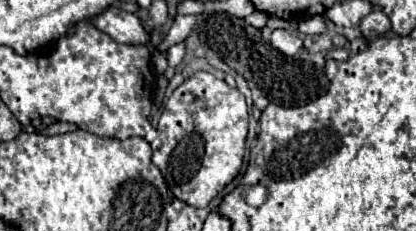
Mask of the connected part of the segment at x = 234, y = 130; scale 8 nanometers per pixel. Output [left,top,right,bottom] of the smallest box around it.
[151,72,247,208]

